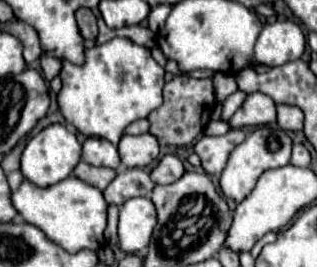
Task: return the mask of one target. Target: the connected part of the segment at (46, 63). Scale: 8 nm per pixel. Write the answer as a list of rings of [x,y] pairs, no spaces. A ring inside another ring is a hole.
[[[43,53],[41,55],[41,69],[43,69],[43,77],[47,79],[47,81],[51,81],[57,73],[59,73],[59,69],[61,69],[61,61],[57,59],[57,57],[53,57],[53,55],[49,55],[49,53]]]

